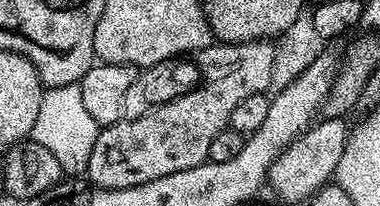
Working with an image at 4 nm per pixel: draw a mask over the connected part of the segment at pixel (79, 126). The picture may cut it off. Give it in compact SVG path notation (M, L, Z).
M80 83L67 86L45 88L41 93L39 114L35 117L32 139L44 146L59 161L62 173L84 173L91 162L91 150L95 150L95 142L99 126L91 113L83 107L83 90Z

